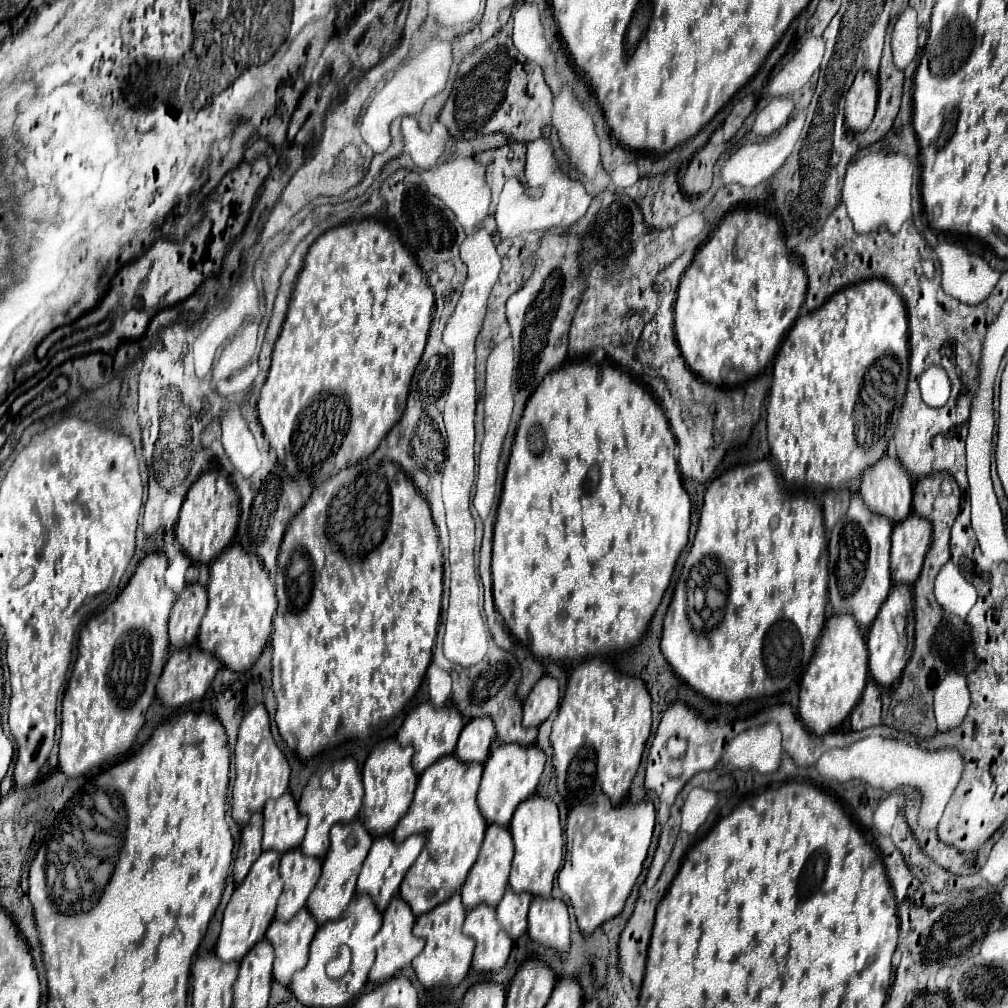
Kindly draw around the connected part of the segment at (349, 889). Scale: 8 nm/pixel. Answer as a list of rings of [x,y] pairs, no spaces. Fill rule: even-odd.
[[[358,818],[348,822],[348,824],[338,822],[338,824],[332,826],[332,830],[330,830],[330,848],[328,848],[326,858],[322,862],[322,874],[320,874],[312,894],[308,896],[308,904],[306,904],[306,908],[316,918],[318,924],[324,924],[328,920],[338,920],[342,916],[342,912],[346,910],[348,902],[354,896],[356,878],[358,878],[362,862],[364,862],[364,858],[370,850],[370,844],[372,844],[372,836],[368,834],[368,830],[362,826],[362,822]],[[350,832],[356,832],[356,838],[358,838],[358,844],[354,848],[346,846],[346,838],[348,838]]]

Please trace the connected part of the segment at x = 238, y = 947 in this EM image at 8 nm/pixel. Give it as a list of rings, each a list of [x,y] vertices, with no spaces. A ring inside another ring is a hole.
[[[264,850],[258,860],[252,864],[248,876],[244,878],[244,882],[240,882],[224,910],[224,918],[222,918],[222,930],[216,942],[216,954],[218,958],[222,958],[224,962],[236,960],[240,962],[246,954],[246,950],[250,950],[250,946],[254,946],[254,942],[258,942],[258,938],[264,938],[268,924],[274,918],[276,912],[276,902],[278,896],[282,894],[282,878],[278,872],[280,866],[280,854],[276,850]]]

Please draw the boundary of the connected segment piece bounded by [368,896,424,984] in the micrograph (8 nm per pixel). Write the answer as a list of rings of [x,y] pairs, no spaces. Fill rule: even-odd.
[[[394,896],[388,904],[388,908],[384,910],[384,924],[380,928],[380,932],[376,934],[376,962],[370,970],[370,976],[368,980],[370,982],[384,982],[386,978],[392,978],[398,970],[402,970],[404,966],[408,966],[416,954],[422,952],[424,948],[424,938],[416,938],[412,934],[412,926],[414,926],[414,920],[416,916],[412,914],[410,906],[400,898],[400,896]]]

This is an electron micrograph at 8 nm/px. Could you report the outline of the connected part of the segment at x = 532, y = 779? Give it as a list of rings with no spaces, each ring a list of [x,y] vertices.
[[[496,744],[484,762],[484,774],[478,788],[478,806],[490,824],[506,826],[516,810],[516,806],[534,794],[540,774],[544,770],[546,756],[538,746],[520,744]]]

